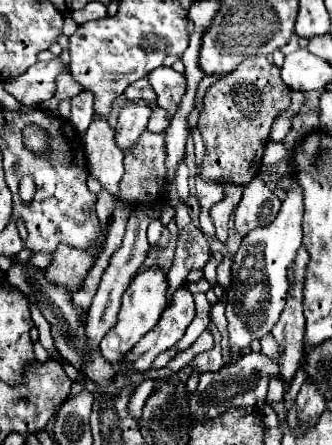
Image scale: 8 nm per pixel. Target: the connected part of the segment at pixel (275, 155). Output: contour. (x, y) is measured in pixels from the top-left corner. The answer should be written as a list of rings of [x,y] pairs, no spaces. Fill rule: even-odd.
[[[275,141],[275,143],[267,143],[267,151],[263,155],[265,163],[275,163],[279,159],[283,159],[283,155],[287,155],[287,147],[283,141]]]

